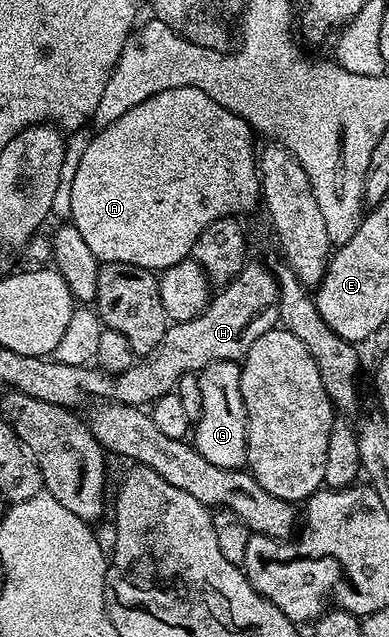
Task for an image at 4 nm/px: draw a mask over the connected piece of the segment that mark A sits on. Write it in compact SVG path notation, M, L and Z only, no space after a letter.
M173 87L160 93L153 94L145 103L137 103L125 115L117 119L117 123L104 125L98 130L99 134L88 143L75 165L75 174L71 177L71 217L70 224L81 231L85 243L89 243L89 251L97 255L100 262L116 261L117 263L133 263L137 267L145 267L152 271L162 271L173 267L173 263L181 263L192 256L195 244L200 235L213 222L223 217L235 217L239 213L247 213L261 201L259 188L259 163L257 160L256 134L251 124L244 117L229 112L225 107L213 103L205 91L197 87Z

